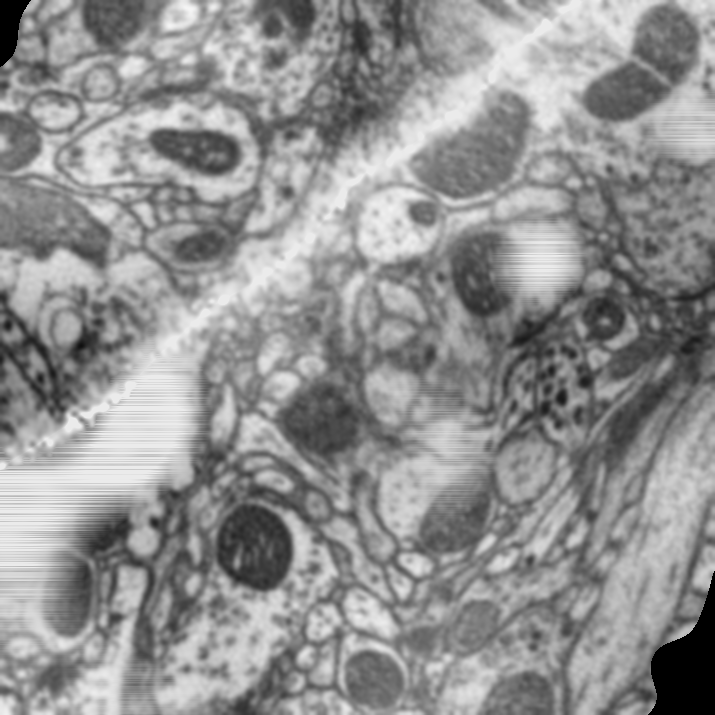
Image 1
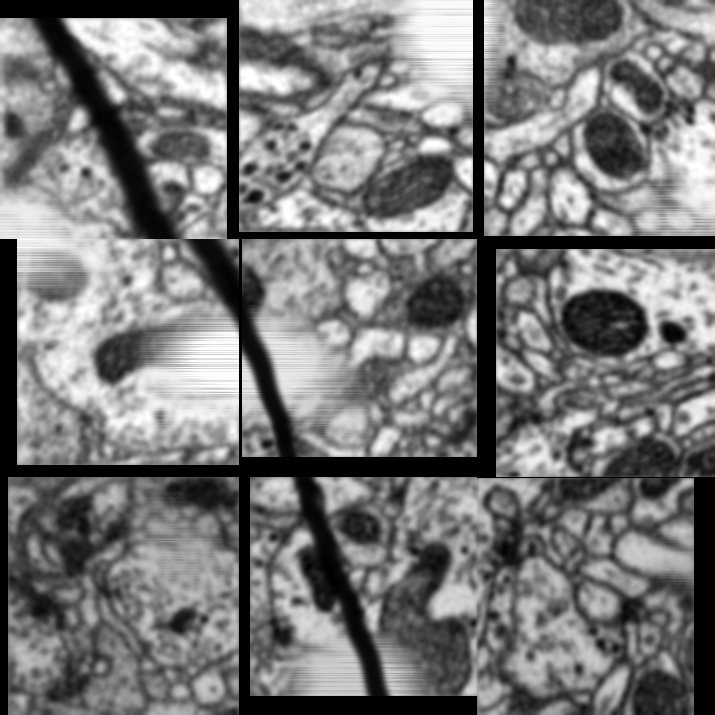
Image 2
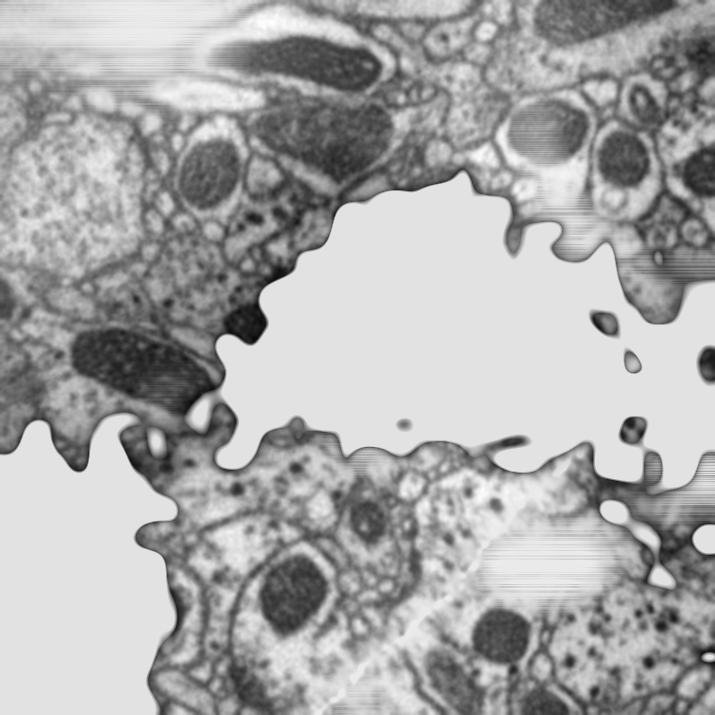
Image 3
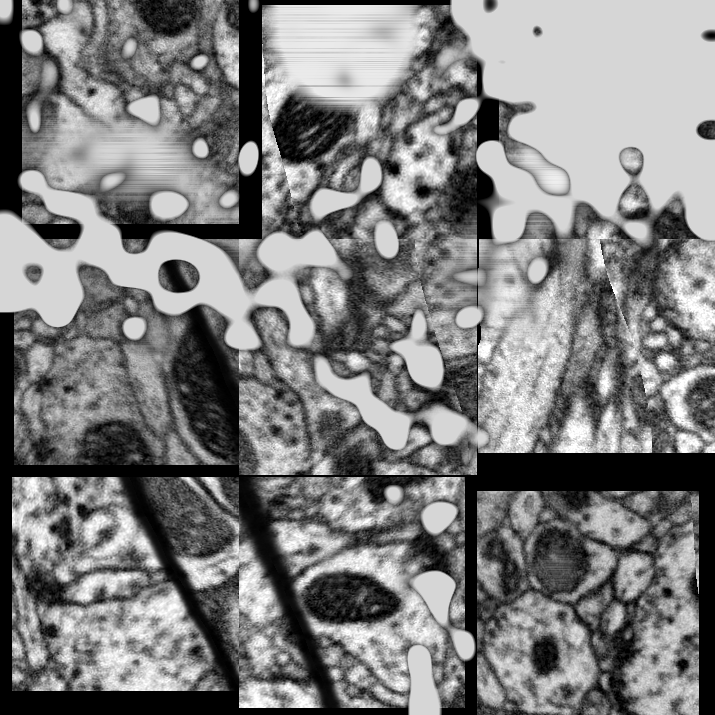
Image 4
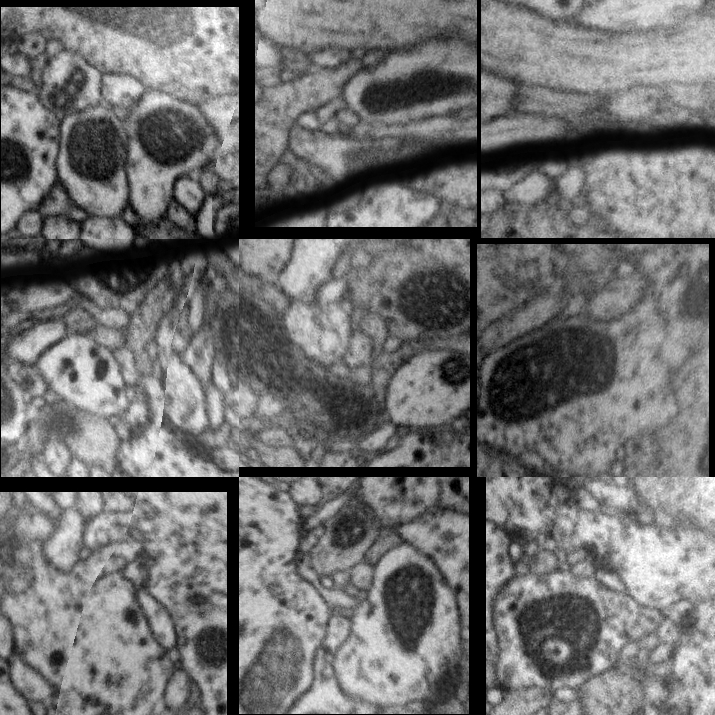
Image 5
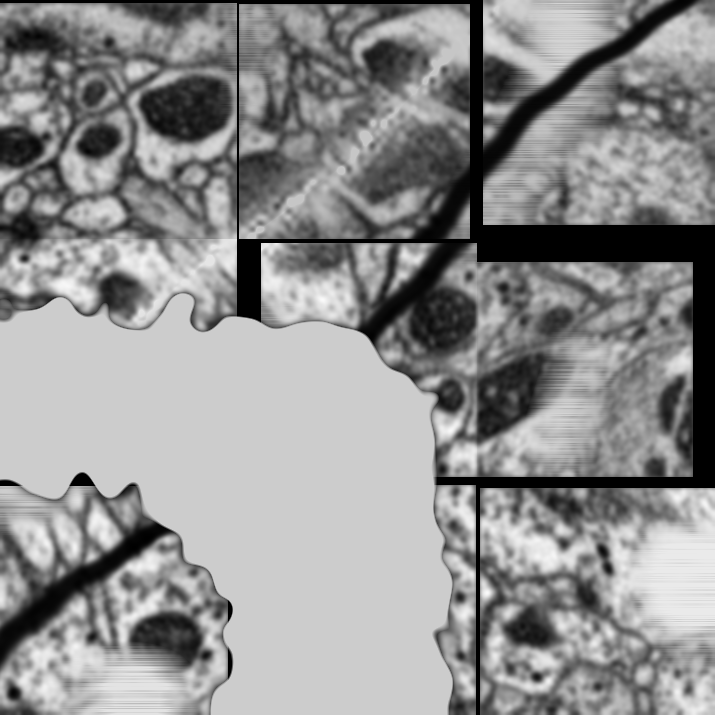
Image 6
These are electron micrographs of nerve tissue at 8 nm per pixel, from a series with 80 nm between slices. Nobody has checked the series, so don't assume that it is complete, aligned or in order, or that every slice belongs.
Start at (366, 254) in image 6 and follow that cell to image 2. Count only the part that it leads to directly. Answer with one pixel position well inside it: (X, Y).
(348, 162)

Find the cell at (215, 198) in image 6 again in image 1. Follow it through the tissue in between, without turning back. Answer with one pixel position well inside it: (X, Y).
(416, 565)

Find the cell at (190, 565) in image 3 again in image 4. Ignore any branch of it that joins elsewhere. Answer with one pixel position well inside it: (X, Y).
(290, 548)

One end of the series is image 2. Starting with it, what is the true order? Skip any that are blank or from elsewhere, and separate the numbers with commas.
2, 1, 4, 5, 3, 6

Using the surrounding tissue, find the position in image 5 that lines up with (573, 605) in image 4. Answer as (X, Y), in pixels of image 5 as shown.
(65, 177)

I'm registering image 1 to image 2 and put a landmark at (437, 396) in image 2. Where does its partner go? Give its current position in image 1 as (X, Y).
(247, 361)

